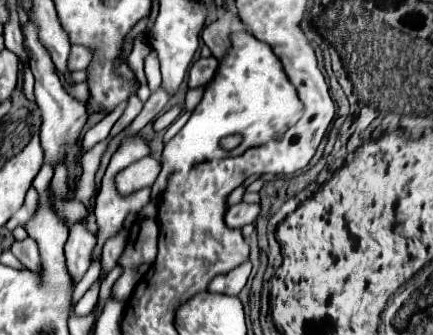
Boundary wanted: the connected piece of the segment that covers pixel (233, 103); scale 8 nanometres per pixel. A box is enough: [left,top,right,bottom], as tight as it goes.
[152,30,304,202]

